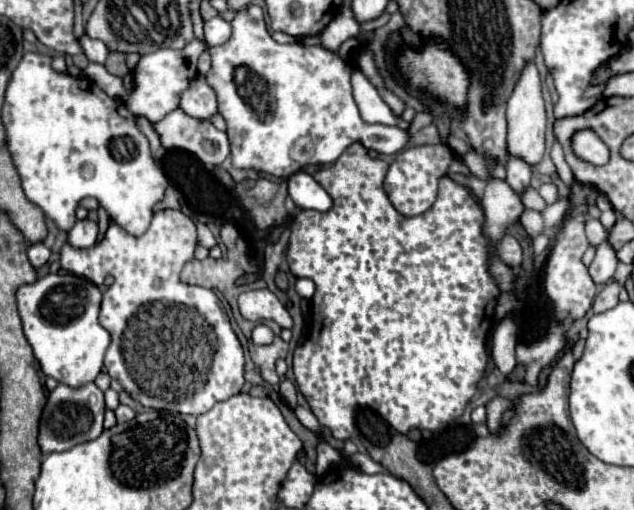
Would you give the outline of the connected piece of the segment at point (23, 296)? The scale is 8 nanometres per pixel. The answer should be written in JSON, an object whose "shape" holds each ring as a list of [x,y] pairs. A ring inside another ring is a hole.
{"shape":[[[45,274],[33,284],[25,284],[17,290],[17,310],[23,332],[45,376],[71,388],[79,388],[97,378],[111,342],[109,332],[97,322],[99,306],[101,290],[75,274]]]}

